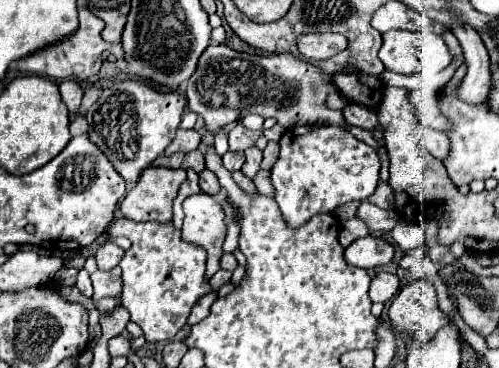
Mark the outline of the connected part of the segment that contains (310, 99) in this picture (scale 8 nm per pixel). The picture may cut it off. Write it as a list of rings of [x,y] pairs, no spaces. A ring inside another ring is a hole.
[[[210,45],[198,63],[196,73],[190,77],[186,95],[190,111],[204,117],[208,131],[216,133],[222,125],[238,121],[250,113],[278,119],[286,129],[298,125],[334,125],[344,123],[357,139],[373,147],[377,152],[380,144],[368,130],[348,125],[342,119],[342,111],[326,107],[328,93],[334,93],[332,75],[324,75],[318,67],[292,57],[292,55],[248,55],[238,53],[226,45]]]

